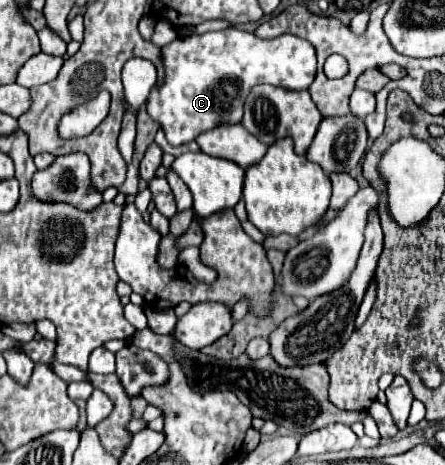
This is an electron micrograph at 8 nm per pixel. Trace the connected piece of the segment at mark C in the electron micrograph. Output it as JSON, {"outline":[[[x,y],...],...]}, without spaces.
{"outline":[[[228,27],[224,31],[178,37],[168,43],[162,47],[162,67],[164,81],[152,87],[146,109],[164,129],[168,143],[178,147],[222,123],[240,123],[244,101],[258,83],[308,89],[316,77],[316,51],[308,41],[294,35],[260,39],[252,31]]]}

